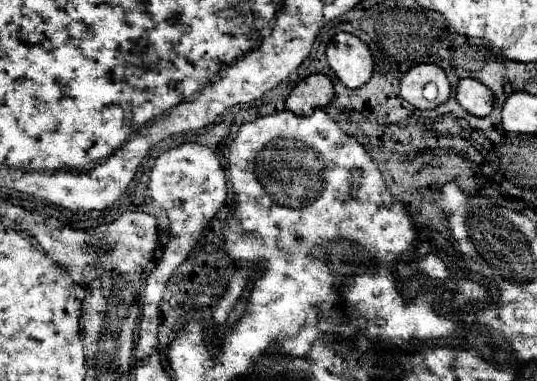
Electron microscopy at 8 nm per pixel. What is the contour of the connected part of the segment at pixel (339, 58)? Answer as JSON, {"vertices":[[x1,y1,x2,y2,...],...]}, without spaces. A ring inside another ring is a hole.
{"vertices":[[339,32,327,46,327,62,347,88,361,88,373,72,373,58,365,42,357,36]]}

